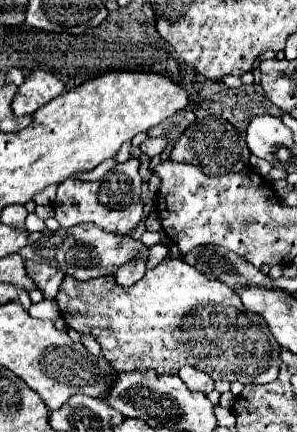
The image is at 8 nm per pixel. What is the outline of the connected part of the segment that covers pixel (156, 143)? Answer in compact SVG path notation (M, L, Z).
M148 138L146 142L140 144L140 150L146 152L150 158L158 156L166 148L166 138Z

